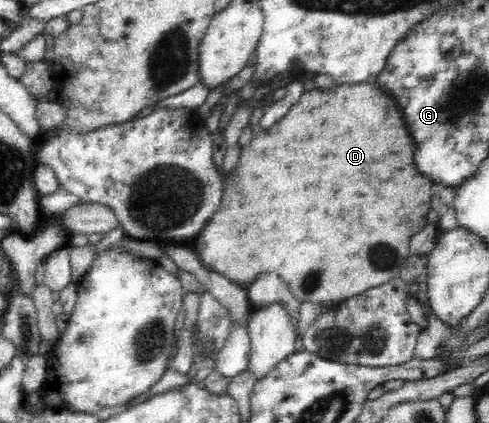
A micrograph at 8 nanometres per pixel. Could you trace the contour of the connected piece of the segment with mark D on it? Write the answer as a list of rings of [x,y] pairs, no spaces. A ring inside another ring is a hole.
[[[373,81],[357,84],[334,84],[332,88],[320,90],[317,87],[305,91],[300,99],[297,99],[272,129],[259,129],[255,132],[252,141],[242,147],[239,162],[234,171],[226,179],[224,197],[220,209],[214,213],[214,217],[208,221],[208,225],[198,233],[194,241],[195,253],[200,257],[204,266],[211,271],[220,273],[236,285],[247,288],[257,275],[264,271],[276,271],[278,277],[290,289],[290,292],[302,303],[312,302],[323,305],[323,311],[335,309],[336,305],[344,302],[350,297],[365,293],[368,289],[384,285],[393,277],[400,274],[404,261],[411,254],[409,253],[410,237],[418,233],[426,225],[426,215],[430,211],[430,199],[432,199],[432,181],[418,173],[414,165],[414,143],[410,137],[410,131],[404,123],[402,111],[390,111],[390,105],[394,105],[394,99],[382,91]],[[390,129],[390,135],[384,131]]]

